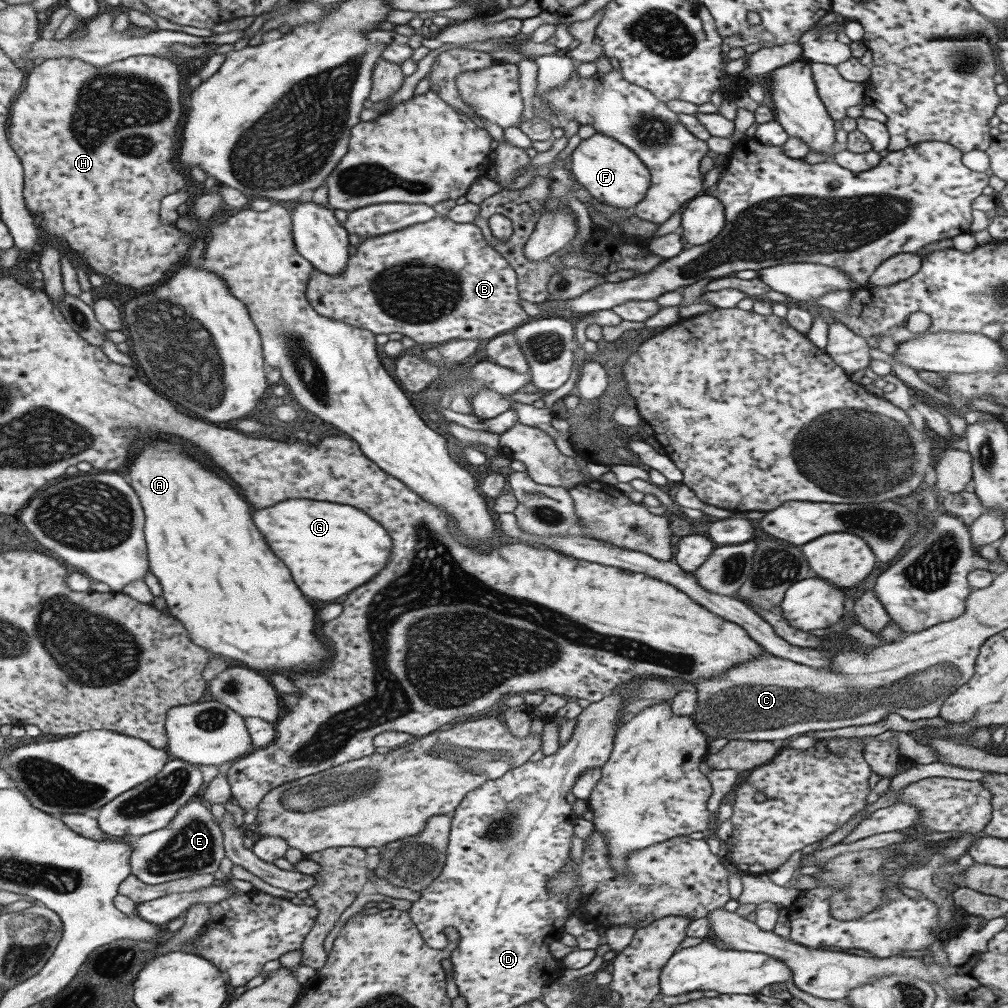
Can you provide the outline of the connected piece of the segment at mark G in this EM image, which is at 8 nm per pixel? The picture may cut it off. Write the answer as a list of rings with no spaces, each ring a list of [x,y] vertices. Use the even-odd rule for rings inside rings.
[[[283,500],[251,514],[271,552],[289,568],[295,586],[313,600],[333,602],[371,580],[389,560],[391,538],[367,514],[347,504]]]

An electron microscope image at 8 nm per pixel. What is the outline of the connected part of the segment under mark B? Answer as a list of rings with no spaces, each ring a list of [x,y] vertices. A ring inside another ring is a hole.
[[[436,216],[427,222],[413,224],[413,226],[399,229],[398,231],[389,231],[381,236],[374,236],[360,240],[359,245],[355,248],[355,254],[348,256],[345,268],[335,276],[319,272],[313,269],[308,276],[305,289],[305,298],[311,305],[311,308],[319,315],[346,322],[349,326],[362,328],[372,332],[373,334],[391,334],[391,332],[399,332],[402,336],[411,338],[417,344],[433,344],[444,343],[448,340],[483,340],[483,338],[493,338],[495,335],[504,333],[506,330],[512,330],[523,322],[528,321],[527,313],[521,309],[516,289],[516,274],[514,270],[507,264],[507,261],[487,244],[487,241],[480,233],[480,228],[474,224],[453,222],[444,216]]]

